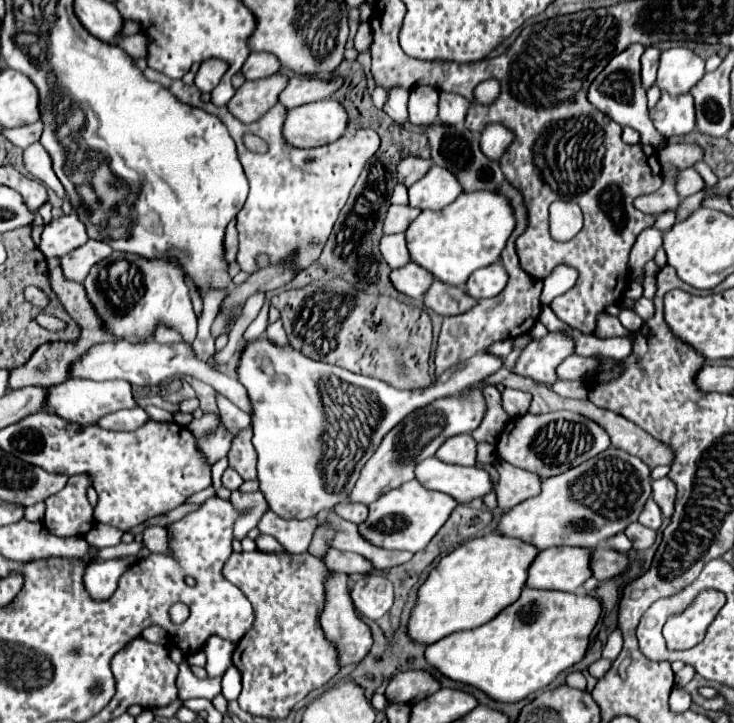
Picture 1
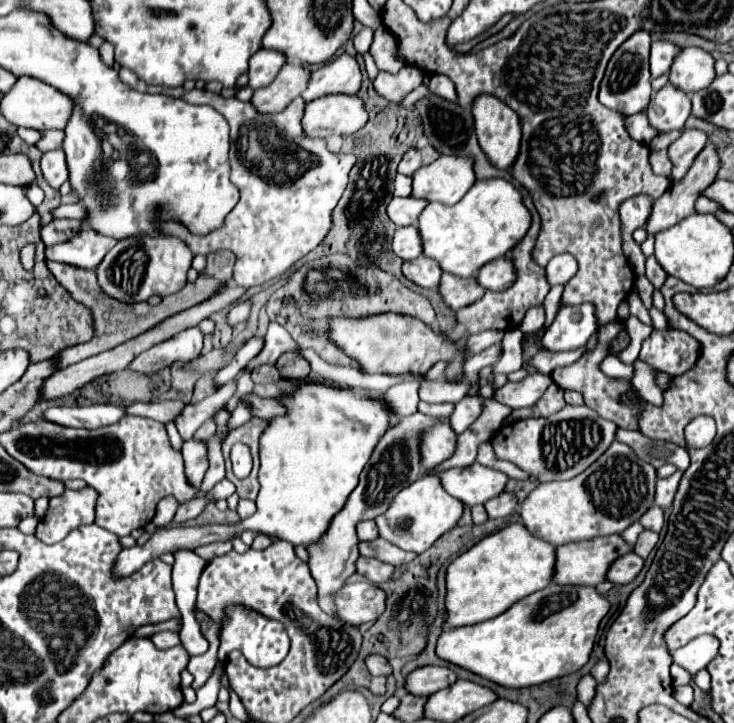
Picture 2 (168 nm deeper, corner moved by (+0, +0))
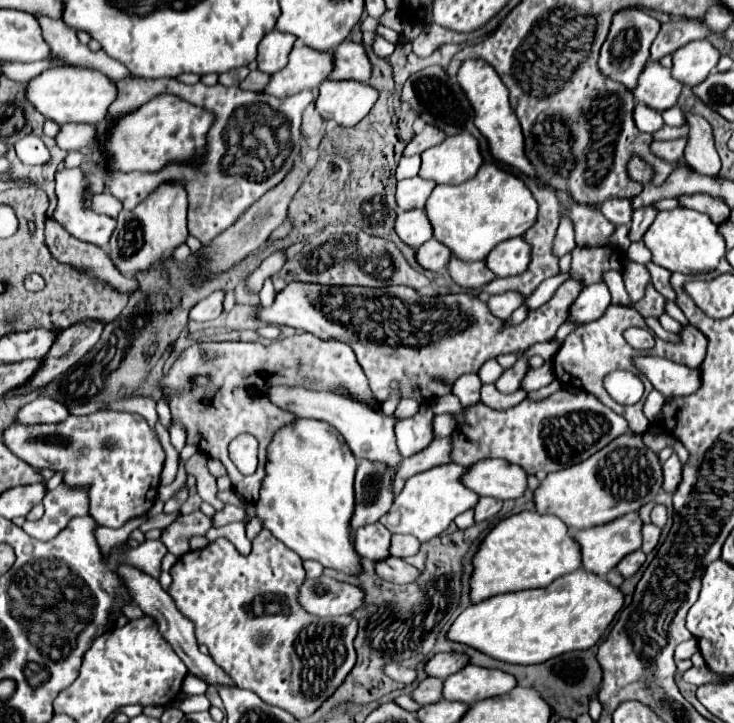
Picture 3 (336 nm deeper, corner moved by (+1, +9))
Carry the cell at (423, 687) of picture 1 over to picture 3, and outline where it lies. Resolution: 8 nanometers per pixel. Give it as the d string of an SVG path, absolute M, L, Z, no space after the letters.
M439 652L425 664L425 672L429 676L447 678L447 676L459 672L461 668L465 668L467 662L469 662L469 658L461 652Z

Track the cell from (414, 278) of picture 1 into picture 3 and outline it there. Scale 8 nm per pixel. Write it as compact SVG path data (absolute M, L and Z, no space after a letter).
M431 238L429 242L425 242L417 250L417 262L423 268L427 268L427 270L443 270L443 268L447 268L451 256L453 256L453 252L445 244L437 242L435 238Z

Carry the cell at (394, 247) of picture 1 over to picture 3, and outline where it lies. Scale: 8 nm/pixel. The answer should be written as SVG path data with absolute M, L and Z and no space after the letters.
M409 210L409 212L401 212L397 216L395 222L395 230L399 234L399 238L413 246L419 248L421 244L425 244L427 240L433 238L433 228L429 224L429 218L425 214L425 210Z

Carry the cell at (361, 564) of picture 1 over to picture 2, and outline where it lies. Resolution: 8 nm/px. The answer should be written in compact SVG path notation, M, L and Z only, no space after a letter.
M358 557L358 561L356 561L356 573L364 575L368 581L372 581L376 585L388 581L392 571L394 571L392 565L386 565L378 559L372 559L372 557Z

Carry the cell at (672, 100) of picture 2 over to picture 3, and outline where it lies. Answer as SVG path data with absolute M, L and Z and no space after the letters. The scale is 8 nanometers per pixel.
M647 60L639 76L637 88L633 90L633 96L637 98L637 102L643 102L653 110L663 112L675 106L679 92L681 92L681 84L671 76L671 70L663 68L659 62Z

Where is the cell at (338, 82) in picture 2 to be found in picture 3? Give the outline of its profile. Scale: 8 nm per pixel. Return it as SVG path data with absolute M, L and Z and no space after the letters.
M343 42L335 50L335 68L331 72L331 80L357 80L369 82L371 78L371 62L361 44Z

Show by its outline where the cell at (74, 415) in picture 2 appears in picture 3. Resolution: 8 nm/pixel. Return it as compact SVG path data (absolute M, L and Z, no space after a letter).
M37 398L33 402L29 402L27 406L23 406L17 416L15 422L17 424L55 424L61 422L69 416L67 408L51 398Z

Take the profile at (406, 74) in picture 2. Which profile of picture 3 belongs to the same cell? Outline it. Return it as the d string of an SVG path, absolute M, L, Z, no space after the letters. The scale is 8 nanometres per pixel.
M375 36L375 40L373 40L373 52L375 54L379 54L379 56L383 56L383 58L389 58L391 54L393 54L393 50L395 50L395 44L391 44L391 42L387 42L383 36Z

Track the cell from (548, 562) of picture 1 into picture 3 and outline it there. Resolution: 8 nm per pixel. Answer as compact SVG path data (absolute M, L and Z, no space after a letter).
M631 512L629 516L621 516L621 520L613 520L605 526L593 526L587 530L573 532L575 540L581 544L581 556L583 556L583 568L589 572L595 572L597 576L605 576L609 570L613 570L627 554L641 548L641 528L643 520L639 512Z

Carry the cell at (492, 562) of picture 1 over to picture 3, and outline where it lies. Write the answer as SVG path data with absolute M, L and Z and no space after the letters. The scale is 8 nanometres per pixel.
M525 510L501 520L479 546L473 558L471 602L481 602L495 594L549 586L555 578L577 568L581 568L581 548L569 534L567 524L557 516Z

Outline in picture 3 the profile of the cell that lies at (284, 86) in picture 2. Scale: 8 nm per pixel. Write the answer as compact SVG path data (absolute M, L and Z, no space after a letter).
M297 44L289 56L289 64L273 74L265 92L277 98L297 94L301 90L315 90L333 70L333 52L317 52L309 46Z

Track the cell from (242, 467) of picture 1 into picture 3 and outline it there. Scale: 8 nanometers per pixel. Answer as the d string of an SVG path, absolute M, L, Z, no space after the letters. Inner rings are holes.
M307 332L281 338L281 342L277 340L271 346L263 346L259 342L195 342L179 354L169 374L157 382L161 394L169 402L171 422L183 424L187 432L187 444L193 444L193 434L197 434L197 448L203 454L223 462L235 492L241 494L249 504L259 500L261 482L265 478L267 446L271 444L277 430L297 420L293 412L279 408L269 400L269 388L275 382L285 386L303 386L307 390L343 394L373 410L379 408L377 398L373 392L369 392L367 378L363 368L357 364L353 350L345 342L321 340ZM197 376L207 376L209 384L199 386ZM241 432L253 434L259 440L259 468L253 476L237 476L237 468L227 452L229 442Z

